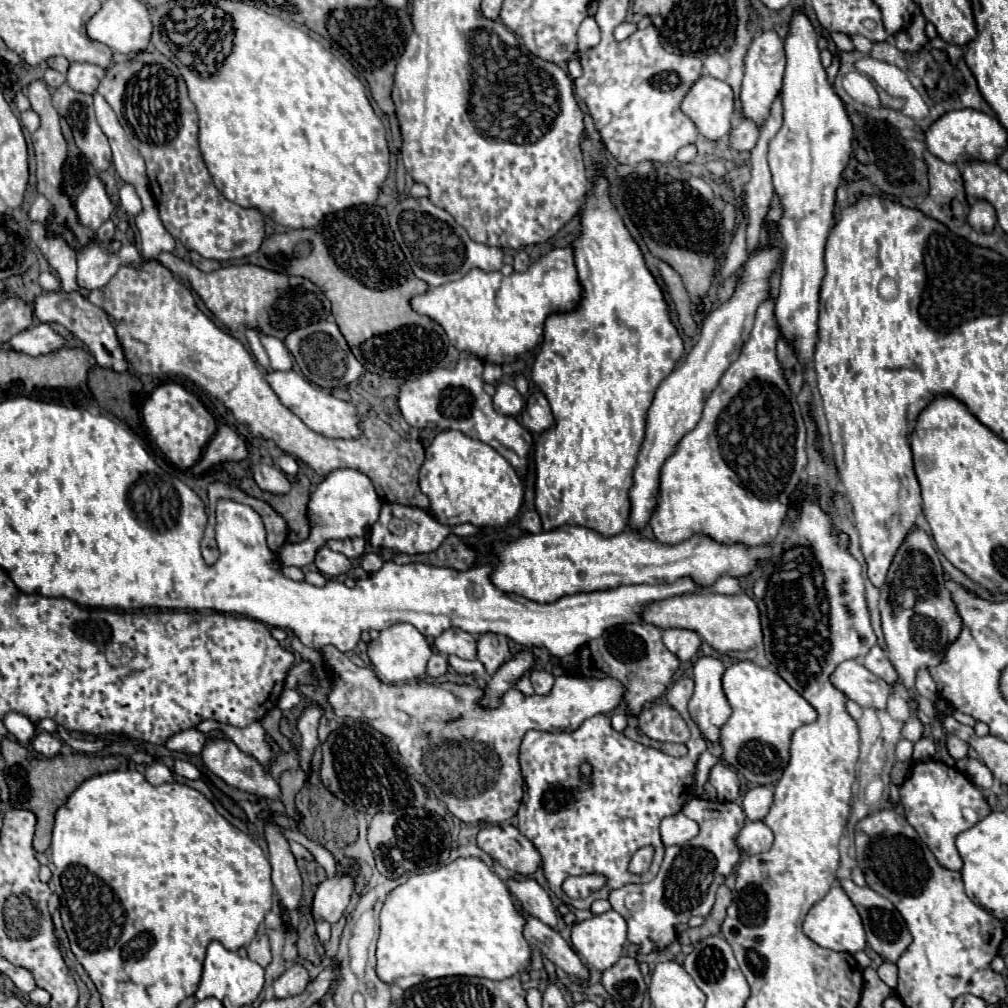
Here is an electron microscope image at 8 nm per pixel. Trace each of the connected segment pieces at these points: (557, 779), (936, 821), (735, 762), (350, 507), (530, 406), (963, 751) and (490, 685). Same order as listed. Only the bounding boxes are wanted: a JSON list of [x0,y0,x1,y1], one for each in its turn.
[[517,678,707,908],[901,760,991,872],[721,662,817,784],[279,468,381,568],[521,390,553,434],[947,736,969,760],[481,652,533,708]]

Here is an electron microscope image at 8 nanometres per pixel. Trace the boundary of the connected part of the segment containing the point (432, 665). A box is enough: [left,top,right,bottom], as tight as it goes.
[427,654,447,678]

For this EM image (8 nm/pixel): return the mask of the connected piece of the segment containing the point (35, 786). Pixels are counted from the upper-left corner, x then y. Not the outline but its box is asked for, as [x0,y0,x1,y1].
[1,738,103,852]

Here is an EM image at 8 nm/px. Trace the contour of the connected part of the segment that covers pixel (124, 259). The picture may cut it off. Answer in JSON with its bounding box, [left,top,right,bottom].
[77,242,143,288]

